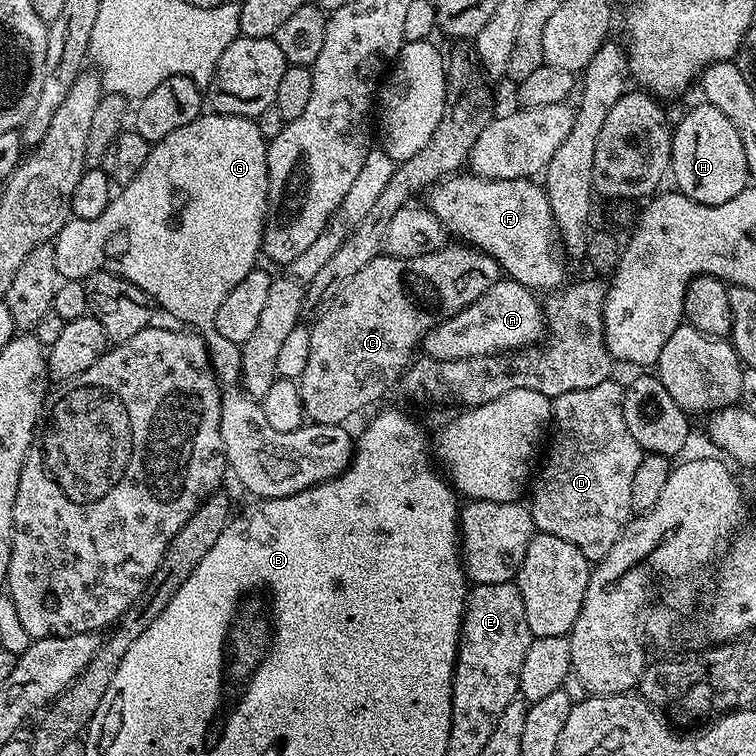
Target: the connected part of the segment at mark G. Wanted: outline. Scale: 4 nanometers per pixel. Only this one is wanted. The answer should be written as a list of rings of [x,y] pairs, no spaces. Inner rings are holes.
[[[209,111],[194,118],[194,122],[189,122],[187,126],[181,126],[174,130],[174,134],[166,134],[166,138],[155,141],[152,144],[150,154],[138,170],[134,179],[123,185],[109,200],[106,210],[93,220],[69,219],[68,223],[62,226],[62,230],[54,237],[54,247],[56,250],[56,261],[58,270],[64,280],[83,281],[85,276],[92,272],[112,272],[116,276],[126,278],[126,282],[134,282],[143,292],[149,293],[161,309],[171,312],[179,318],[186,316],[196,316],[200,312],[199,304],[202,307],[211,309],[214,300],[200,296],[196,292],[216,292],[223,294],[234,290],[246,274],[250,274],[252,269],[257,267],[262,256],[262,245],[264,243],[264,221],[268,218],[268,167],[266,166],[266,154],[268,153],[268,141],[265,140],[262,130],[258,130],[255,119],[247,116],[224,116],[220,112]]]

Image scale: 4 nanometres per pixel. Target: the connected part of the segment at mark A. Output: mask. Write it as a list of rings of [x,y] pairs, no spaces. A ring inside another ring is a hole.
[[[502,278],[494,286],[490,286],[490,290],[482,294],[482,298],[470,302],[470,306],[444,320],[438,327],[431,328],[424,338],[423,355],[433,360],[465,360],[533,347],[539,341],[536,339],[546,332],[546,312],[544,320],[544,312],[540,309],[536,296],[537,293],[533,289],[522,286],[517,280]]]

